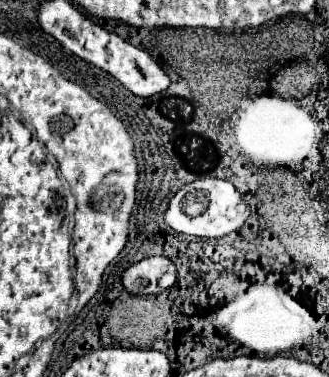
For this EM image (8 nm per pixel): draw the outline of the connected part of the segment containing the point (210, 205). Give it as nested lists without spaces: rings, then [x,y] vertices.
[[[203,177],[185,185],[169,203],[165,213],[165,221],[179,233],[205,237],[205,239],[219,239],[229,233],[239,231],[249,217],[249,205],[243,201],[241,193],[235,189],[231,181],[223,181],[217,177]]]

